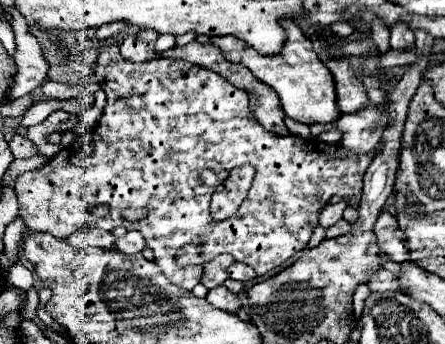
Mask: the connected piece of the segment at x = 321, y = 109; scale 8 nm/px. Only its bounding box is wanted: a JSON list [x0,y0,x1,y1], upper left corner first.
[211,20,339,124]

